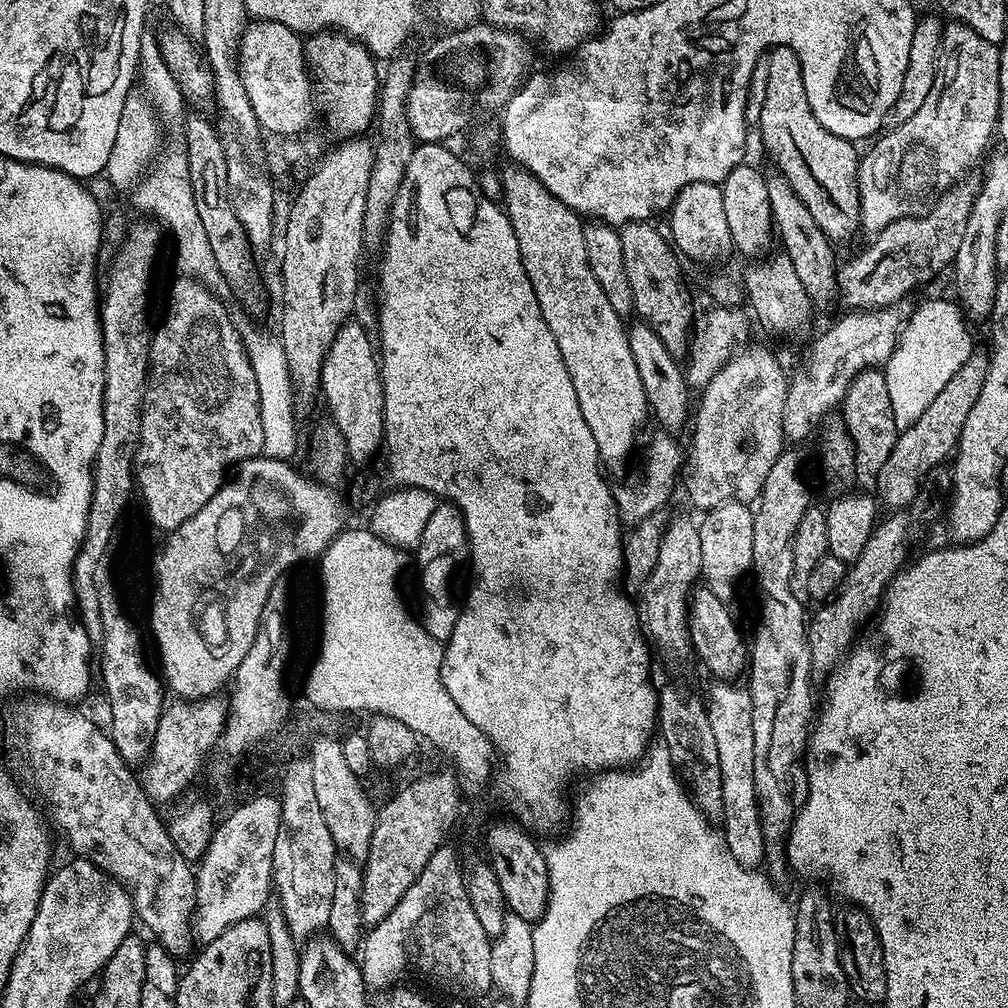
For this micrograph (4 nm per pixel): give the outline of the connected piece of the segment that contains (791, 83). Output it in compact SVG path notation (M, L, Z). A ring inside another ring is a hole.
M777 44L775 48L768 52L770 67L768 68L767 75L767 87L766 87L766 99L763 101L762 114L758 123L758 130L760 130L760 140L764 143L764 148L768 151L770 159L776 163L775 171L779 175L784 176L786 182L794 190L794 194L798 194L798 198L802 198L802 202L806 202L806 210L810 210L810 214L814 214L814 222L818 222L820 229L826 233L828 239L833 242L839 242L844 240L852 232L852 227L857 227L858 217L860 215L860 206L858 203L858 197L856 194L856 169L858 167L858 152L855 152L853 141L843 140L838 138L834 134L830 134L822 125L818 122L818 118L814 118L814 110L810 110L810 102L806 102L806 86L804 85L804 79L802 78L802 70L800 69L800 63L798 62L798 54L794 54L794 50L790 50L786 46Z

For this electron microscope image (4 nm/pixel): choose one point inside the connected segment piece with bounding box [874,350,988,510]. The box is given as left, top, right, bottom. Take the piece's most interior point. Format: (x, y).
(923, 445)

